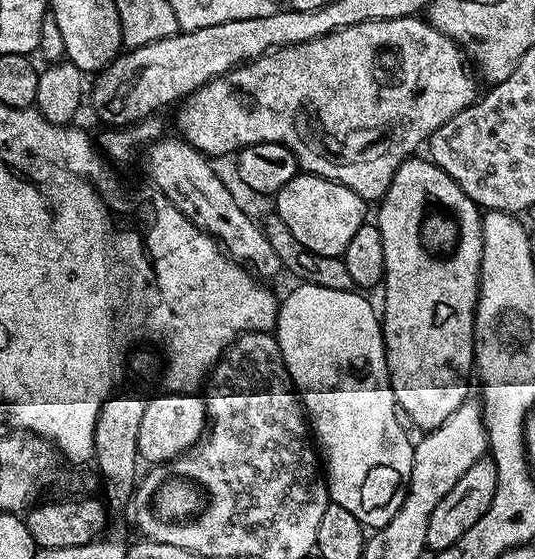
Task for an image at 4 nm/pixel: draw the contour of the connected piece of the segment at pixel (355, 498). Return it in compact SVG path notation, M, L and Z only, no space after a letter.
M301 282L297 284L297 287L286 298L282 297L280 299L275 337L279 348L283 352L283 360L285 361L287 372L293 381L293 387L297 390L301 404L305 408L312 437L319 447L319 454L323 459L323 473L327 479L332 505L347 508L347 512L351 512L351 516L355 516L355 520L359 520L362 526L366 528L386 526L395 516L395 512L399 512L401 507L403 484L408 483L411 464L413 463L414 443L412 441L409 442L410 435L401 429L397 419L399 407L393 395L391 380L389 379L387 356L385 355L385 333L381 330L381 320L378 311L373 303L369 301L368 297L356 289L336 290L335 288L316 286L310 282Z

